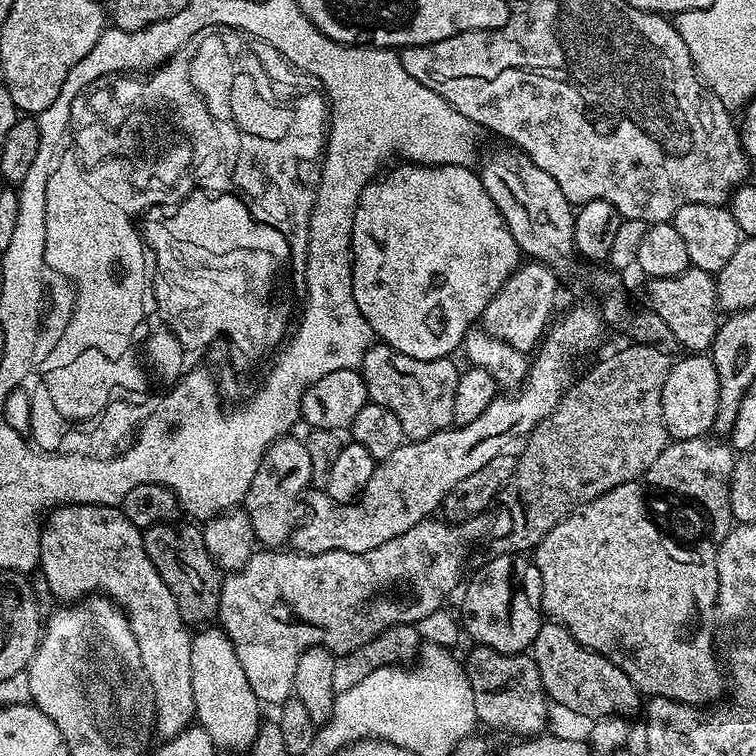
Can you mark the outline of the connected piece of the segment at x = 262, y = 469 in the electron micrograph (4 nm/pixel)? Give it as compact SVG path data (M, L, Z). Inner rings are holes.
M292 434L281 436L268 447L242 505L254 526L257 545L268 550L283 549L291 541L292 533L300 527L306 512L302 501L312 483L310 454L304 448L304 440L294 437Z

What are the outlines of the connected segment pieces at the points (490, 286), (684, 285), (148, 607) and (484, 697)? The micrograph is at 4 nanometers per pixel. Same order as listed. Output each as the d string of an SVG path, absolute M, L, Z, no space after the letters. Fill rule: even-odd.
M411 162L399 166L365 186L358 198L352 227L354 302L373 333L395 352L419 360L443 360L463 345L472 323L483 317L494 294L520 267L522 253L471 167Z
M689 266L682 274L670 278L649 279L648 300L651 311L664 319L666 326L670 326L670 334L677 345L692 354L704 354L711 349L718 319L718 305L716 303L716 277L706 270L698 270Z
M66 504L51 513L43 521L40 529L39 571L50 582L50 590L57 601L75 602L86 596L103 594L116 601L124 609L130 626L136 635L136 641L142 654L142 666L148 675L148 685L152 687L152 696L156 700L157 737L169 740L182 734L193 723L196 715L194 706L194 686L190 678L190 650L192 636L189 625L180 617L174 594L166 590L166 582L154 570L150 558L144 549L144 534L124 517L119 507L107 504Z
M473 647L466 659L466 671L474 694L476 719L488 728L513 732L516 738L535 738L548 724L550 701L538 674L536 661L528 654L495 652L492 648Z

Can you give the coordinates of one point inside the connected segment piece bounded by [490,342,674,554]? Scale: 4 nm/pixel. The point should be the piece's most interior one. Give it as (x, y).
(607, 429)

